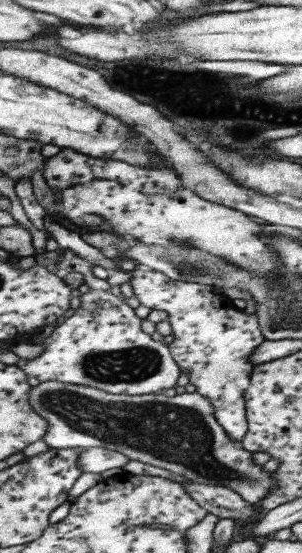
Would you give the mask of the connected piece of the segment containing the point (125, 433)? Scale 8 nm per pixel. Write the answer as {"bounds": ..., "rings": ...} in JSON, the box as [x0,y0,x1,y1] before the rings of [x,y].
{"bounds":[30,381,274,505],"rings":[[[44,381],[30,391],[30,403],[33,404],[34,411],[50,423],[50,431],[44,439],[50,448],[104,447],[119,451],[130,459],[167,469],[169,472],[183,475],[194,483],[232,488],[244,501],[253,505],[262,497],[266,497],[270,487],[274,487],[272,472],[264,471],[262,465],[252,462],[253,453],[244,450],[238,440],[230,438],[225,428],[217,422],[209,401],[195,392],[185,392],[174,397],[168,397],[163,393],[114,395],[94,387],[72,385],[62,381]]]}

